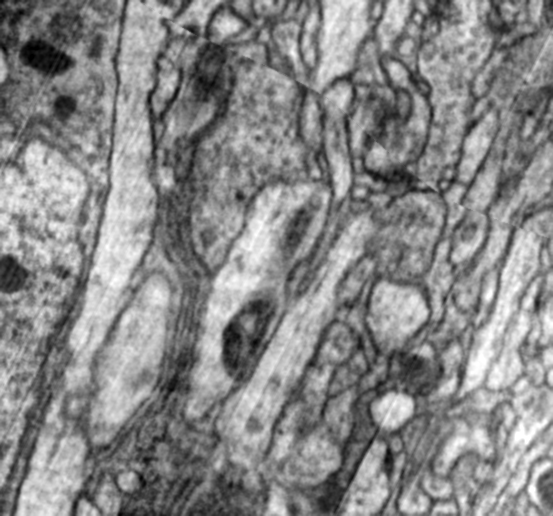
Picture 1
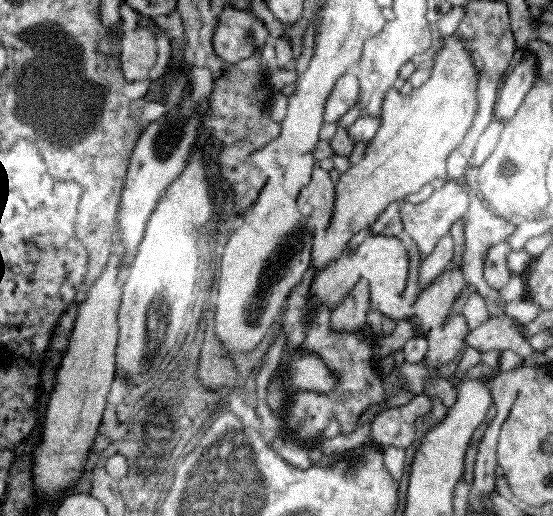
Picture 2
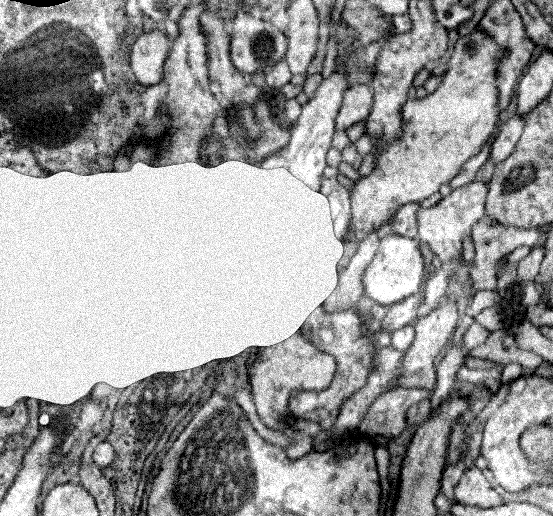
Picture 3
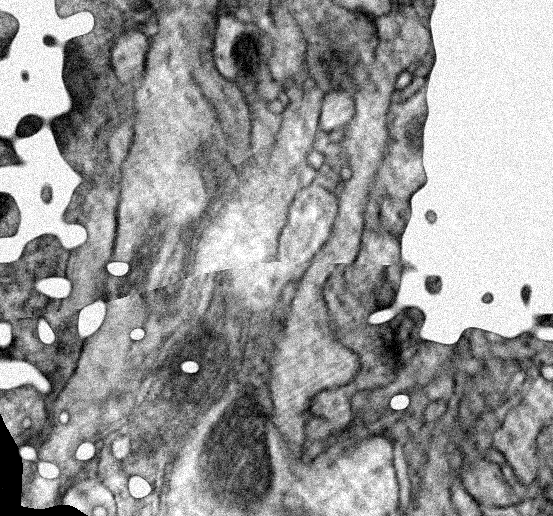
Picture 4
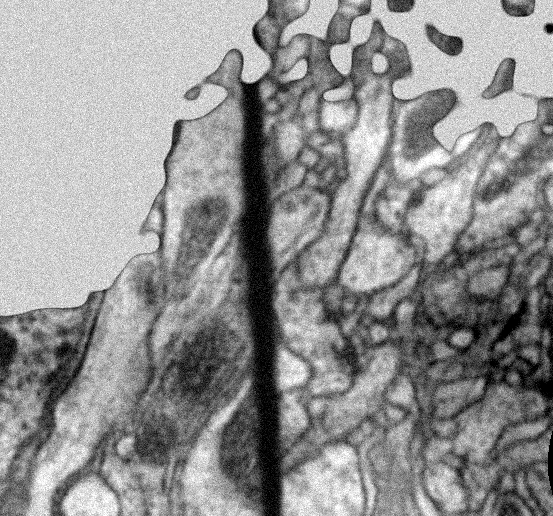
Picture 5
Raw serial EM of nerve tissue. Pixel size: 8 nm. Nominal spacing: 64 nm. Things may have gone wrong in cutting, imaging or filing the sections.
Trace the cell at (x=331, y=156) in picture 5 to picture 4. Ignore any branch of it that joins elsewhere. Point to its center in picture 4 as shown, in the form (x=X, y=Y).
(x=325, y=149)

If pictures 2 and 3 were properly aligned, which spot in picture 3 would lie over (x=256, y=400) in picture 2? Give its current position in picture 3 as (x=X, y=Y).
(x=244, y=392)

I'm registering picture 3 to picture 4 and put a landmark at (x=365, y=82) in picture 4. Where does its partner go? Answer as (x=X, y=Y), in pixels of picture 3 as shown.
(x=384, y=79)

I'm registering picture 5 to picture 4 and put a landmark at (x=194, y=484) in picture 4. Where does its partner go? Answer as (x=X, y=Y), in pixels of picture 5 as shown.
(x=206, y=484)

